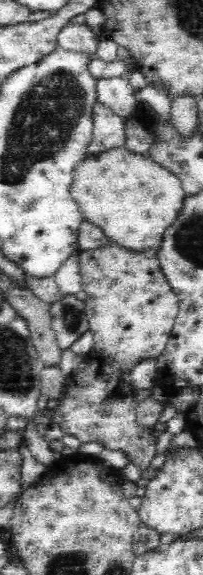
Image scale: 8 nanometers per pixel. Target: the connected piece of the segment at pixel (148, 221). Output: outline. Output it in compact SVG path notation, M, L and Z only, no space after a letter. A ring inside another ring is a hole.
M125 148L111 150L111 152L105 152L105 154L102 154L102 156L97 159L87 158L77 168L74 178L75 181L73 181L73 184L71 185L70 193L73 199L75 199L75 202L78 204L78 207L80 208L82 219L91 221L95 226L98 227L98 230L101 231L103 237L105 237L106 240L109 240L112 244L125 249L129 249L130 251L135 251L137 253L145 252L145 250L158 251L159 249L161 249L165 232L170 228L169 226L171 226L171 224L175 222L177 216L179 216L179 213L183 208L184 198L186 196L185 191L182 187L181 180L175 174L173 174L172 171L169 171L167 168L156 164L151 158L149 158L149 155L146 153L132 153Z

